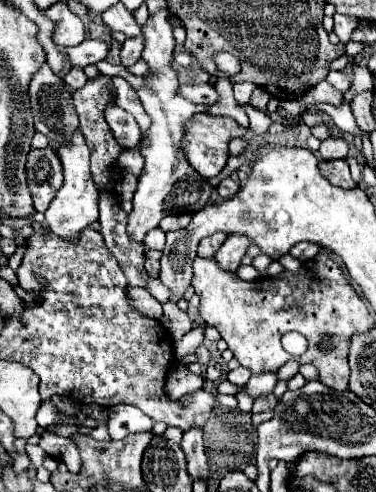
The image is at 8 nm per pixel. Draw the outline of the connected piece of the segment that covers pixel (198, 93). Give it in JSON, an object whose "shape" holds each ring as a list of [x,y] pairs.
{"shape":[[[208,83],[206,85],[196,85],[196,87],[182,85],[182,93],[186,95],[186,99],[190,99],[194,103],[202,103],[202,105],[214,105],[220,99],[216,89],[212,85],[208,85]]]}

